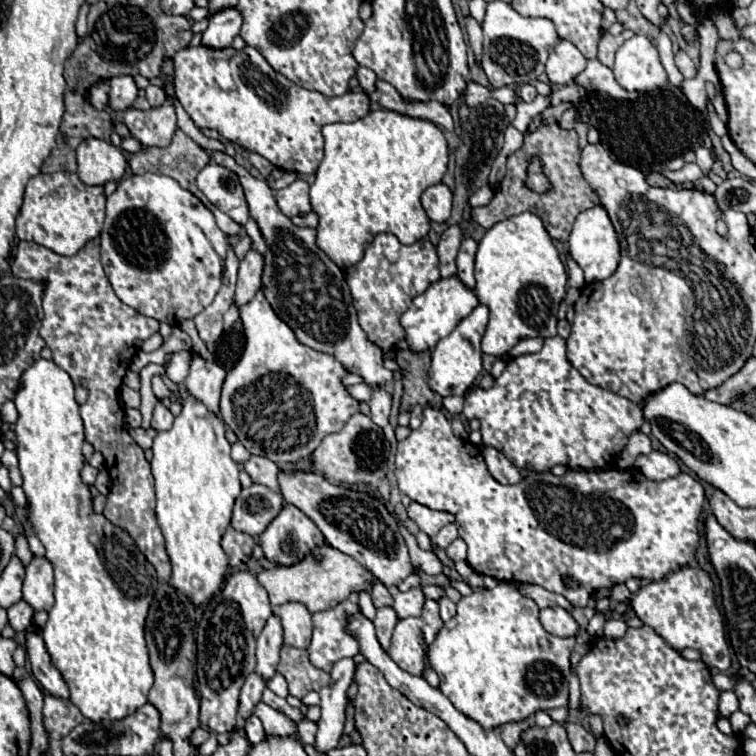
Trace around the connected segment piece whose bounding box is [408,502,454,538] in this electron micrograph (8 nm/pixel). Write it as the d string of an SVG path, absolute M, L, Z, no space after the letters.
M412 502L408 506L408 516L410 520L414 520L422 532L426 532L430 538L434 538L438 534L438 530L442 526L446 526L448 522L454 522L454 516L450 512L436 512L430 510L428 506L422 506L418 502Z

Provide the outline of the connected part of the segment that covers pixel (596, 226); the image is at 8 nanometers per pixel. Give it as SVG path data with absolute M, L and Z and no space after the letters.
M594 206L594 208L578 214L570 240L568 240L568 250L572 252L572 258L584 270L586 282L600 282L614 274L614 270L618 268L618 262L620 262L620 244L618 244L614 226L608 218L608 212L602 206Z

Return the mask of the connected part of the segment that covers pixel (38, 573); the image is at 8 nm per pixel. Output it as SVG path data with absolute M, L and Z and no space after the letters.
M32 558L30 566L26 568L22 600L36 612L48 612L54 606L54 570L46 558Z

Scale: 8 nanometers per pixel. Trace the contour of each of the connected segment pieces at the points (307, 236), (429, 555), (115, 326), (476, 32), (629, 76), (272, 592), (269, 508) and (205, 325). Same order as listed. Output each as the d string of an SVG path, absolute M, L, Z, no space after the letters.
M212 152L212 160L238 174L246 194L250 216L256 220L264 242L268 246L264 254L262 288L272 310L284 320L296 334L298 342L312 350L334 356L348 372L362 376L368 386L386 386L392 382L392 372L382 366L382 350L366 338L366 332L358 324L358 314L352 304L352 294L344 280L342 268L338 268L318 246L316 230L294 226L284 216L274 200L274 190L266 180L254 178L246 168L238 166L226 152Z
M398 522L398 528L400 528L400 532L402 532L402 536L404 536L406 544L408 544L412 564L418 566L420 570L424 570L424 572L430 574L430 576L438 576L438 574L442 572L442 562L438 560L438 556L436 556L434 552L424 552L424 550L420 550L418 544L416 544L416 538L402 526L402 522Z
M100 238L90 240L74 256L60 256L36 242L20 242L12 272L16 278L46 282L40 334L52 350L52 360L70 374L76 386L88 390L88 400L80 406L86 440L104 454L106 470L112 478L104 516L130 532L140 552L154 564L158 578L166 582L170 578L170 560L154 512L154 476L150 472L150 462L144 458L144 450L132 440L128 430L124 430L124 410L118 400L118 388L138 352L138 344L152 336L150 328L159 332L160 322L142 316L116 296L100 264Z
M466 16L466 28L470 34L470 46L474 50L476 60L482 60L482 28L478 26L478 22L472 16Z
M644 34L632 36L618 48L612 72L616 82L628 92L650 92L668 82L658 50Z
M322 546L312 550L302 562L294 566L274 566L268 570L262 570L258 576L258 582L266 588L270 596L270 604L288 604L288 602L300 602L310 612L328 610L336 604L340 604L344 598L348 598L350 592L364 592L370 584L376 584L378 580L360 566L354 558L334 550L332 546Z
M252 484L250 488L244 488L242 494L236 498L232 526L238 532L246 532L258 538L268 528L268 524L280 514L282 506L284 500L278 492L270 490L268 486Z
M230 246L228 248L228 256L226 256L222 288L218 290L214 302L208 308L204 308L200 314L194 316L194 324L198 328L198 334L208 346L212 346L222 334L222 314L232 304L234 286L236 286L236 272L238 272L238 258L234 254L234 248Z

